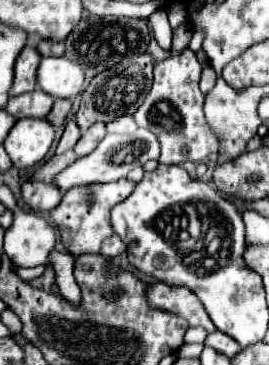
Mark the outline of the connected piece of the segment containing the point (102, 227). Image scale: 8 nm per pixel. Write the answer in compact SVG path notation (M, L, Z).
M127 178L119 182L109 182L109 184L91 184L91 186L79 186L71 188L65 192L61 204L51 210L51 218L55 220L59 232L61 232L61 242L63 246L73 254L85 254L85 252L99 252L101 242L113 234L113 228L109 224L109 212L115 204L123 202L131 192L135 184L129 182Z

